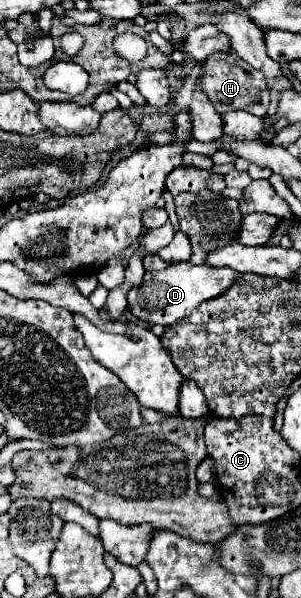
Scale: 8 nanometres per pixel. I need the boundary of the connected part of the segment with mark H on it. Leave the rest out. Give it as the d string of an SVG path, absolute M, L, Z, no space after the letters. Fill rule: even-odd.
M233 51L231 53L217 53L211 55L205 63L205 77L201 77L201 89L207 93L209 101L219 113L229 113L229 111L249 111L257 117L267 115L269 107L269 87L265 85L263 73L247 65L247 61L241 61Z

